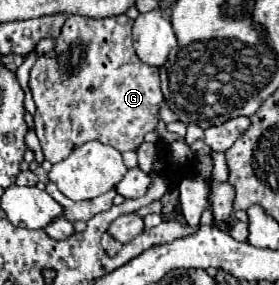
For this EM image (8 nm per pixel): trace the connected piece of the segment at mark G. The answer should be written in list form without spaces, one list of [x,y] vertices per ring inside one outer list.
[[[69,16],[65,26],[57,38],[57,44],[51,54],[39,56],[33,70],[29,88],[37,106],[35,112],[35,132],[41,142],[41,150],[45,160],[51,164],[61,162],[71,154],[73,148],[89,142],[99,140],[117,148],[119,152],[137,150],[143,142],[143,136],[157,128],[159,122],[159,108],[165,102],[161,94],[159,70],[143,64],[133,50],[131,44],[131,26],[133,20],[127,16],[111,16],[111,18],[85,18],[85,16]]]

